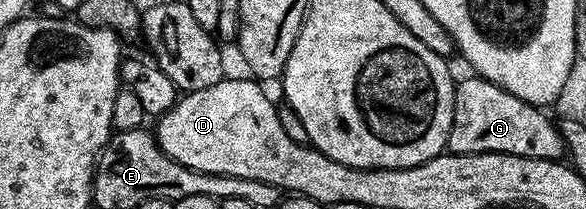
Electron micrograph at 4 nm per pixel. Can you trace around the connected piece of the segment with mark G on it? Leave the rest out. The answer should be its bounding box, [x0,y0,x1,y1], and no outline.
[448,77,566,159]

